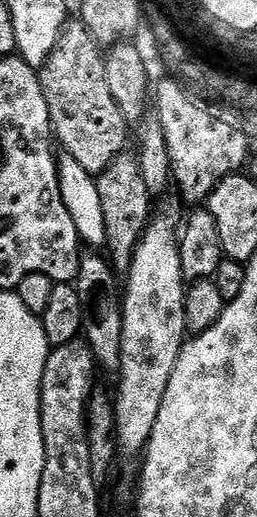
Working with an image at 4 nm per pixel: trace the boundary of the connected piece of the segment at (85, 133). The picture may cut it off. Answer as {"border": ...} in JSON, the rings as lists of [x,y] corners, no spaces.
{"border":[[[74,19],[62,28],[62,34],[56,39],[56,47],[52,47],[52,53],[48,55],[41,69],[37,70],[44,99],[48,103],[53,140],[60,146],[62,153],[72,155],[72,159],[76,159],[76,163],[80,163],[84,171],[95,175],[103,173],[108,163],[112,163],[112,159],[116,159],[118,154],[127,148],[128,123],[120,107],[116,107],[116,99],[112,99],[112,91],[108,91],[108,78],[104,76],[105,66],[106,58],[98,42],[86,30],[81,20]]]}

